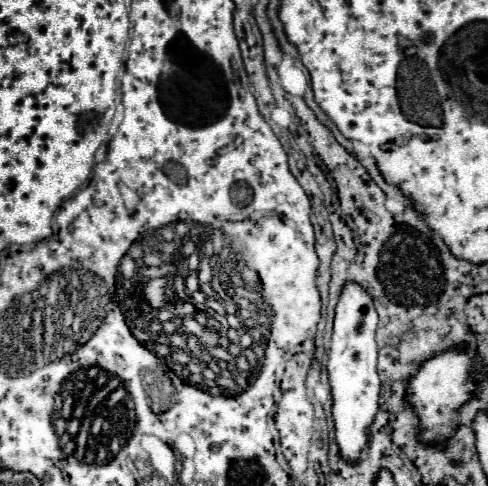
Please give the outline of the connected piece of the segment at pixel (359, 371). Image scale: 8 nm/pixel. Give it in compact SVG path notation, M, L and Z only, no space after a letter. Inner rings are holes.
M348 280L342 286L336 316L332 346L328 354L328 376L332 386L332 416L336 422L336 442L340 446L342 458L354 462L368 446L368 426L378 412L378 394L380 394L380 376L376 372L378 362L378 344L376 344L376 326L378 314L374 300L366 288Z

